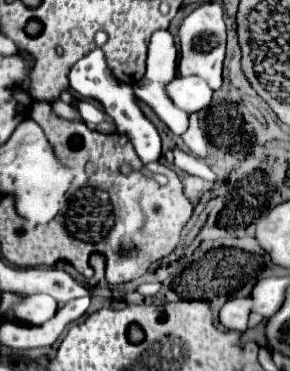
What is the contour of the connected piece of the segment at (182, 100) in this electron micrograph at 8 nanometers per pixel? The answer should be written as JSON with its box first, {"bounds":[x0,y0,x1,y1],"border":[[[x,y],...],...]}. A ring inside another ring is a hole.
{"bounds":[165,77,213,113],"border":[[[175,77],[165,87],[173,105],[183,109],[185,113],[197,113],[209,105],[213,91],[199,77]]]}

